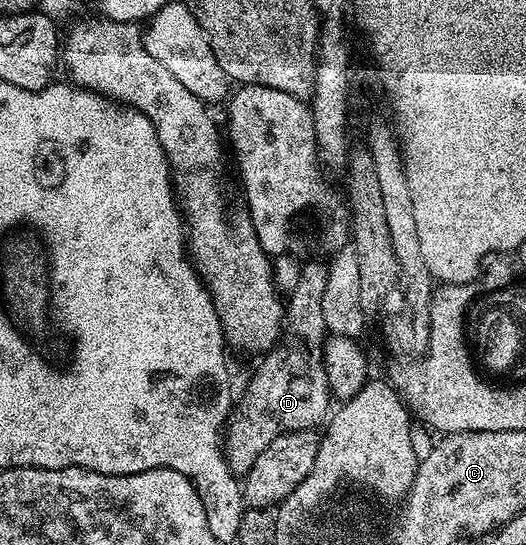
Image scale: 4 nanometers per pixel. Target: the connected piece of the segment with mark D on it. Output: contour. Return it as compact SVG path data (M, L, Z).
M307 261L302 264L300 281L297 282L296 289L289 293L289 298L285 303L285 317L289 322L289 327L295 330L303 343L297 344L296 347L280 346L264 354L263 364L259 367L255 383L249 384L247 392L240 399L238 396L234 404L221 436L221 446L223 457L231 472L236 476L242 477L249 469L253 469L253 461L257 461L257 457L265 453L265 449L277 436L284 435L286 431L310 431L318 428L328 418L327 406L333 403L333 396L327 382L327 367L323 364L323 345L329 332L325 325L325 317L321 313L321 297L325 297L326 280L326 262L308 263Z

